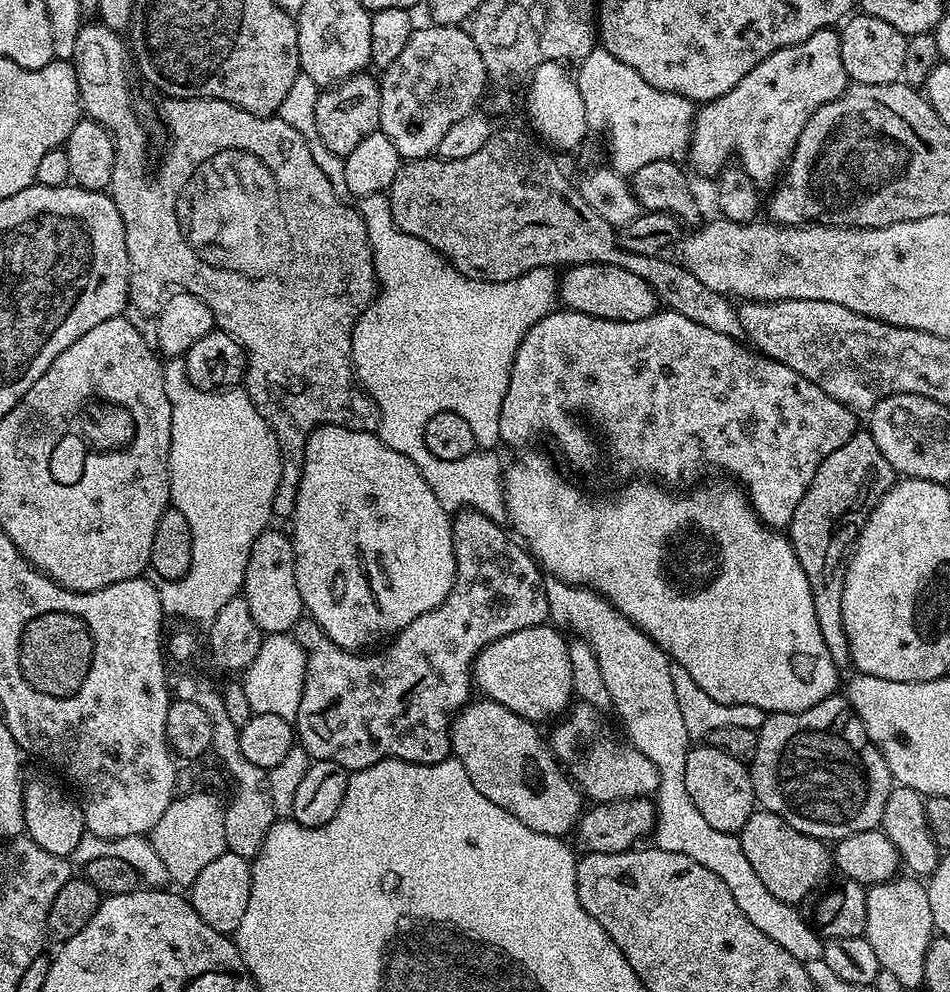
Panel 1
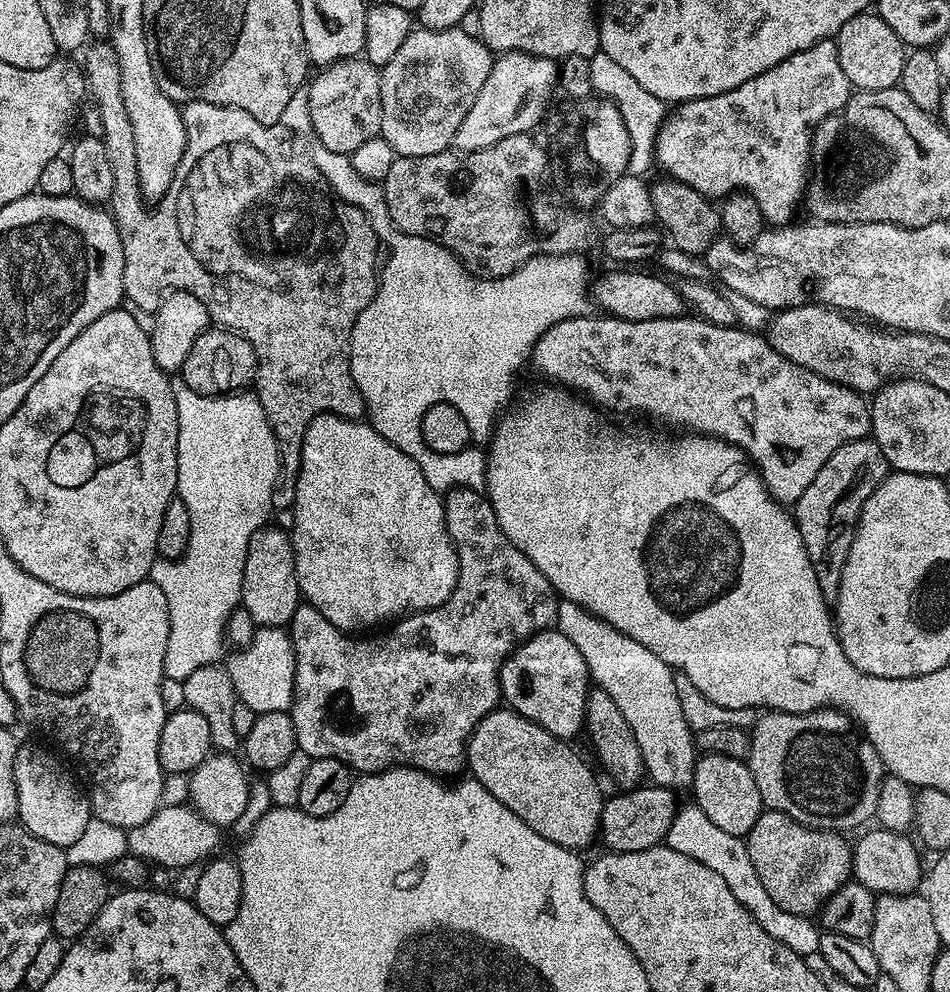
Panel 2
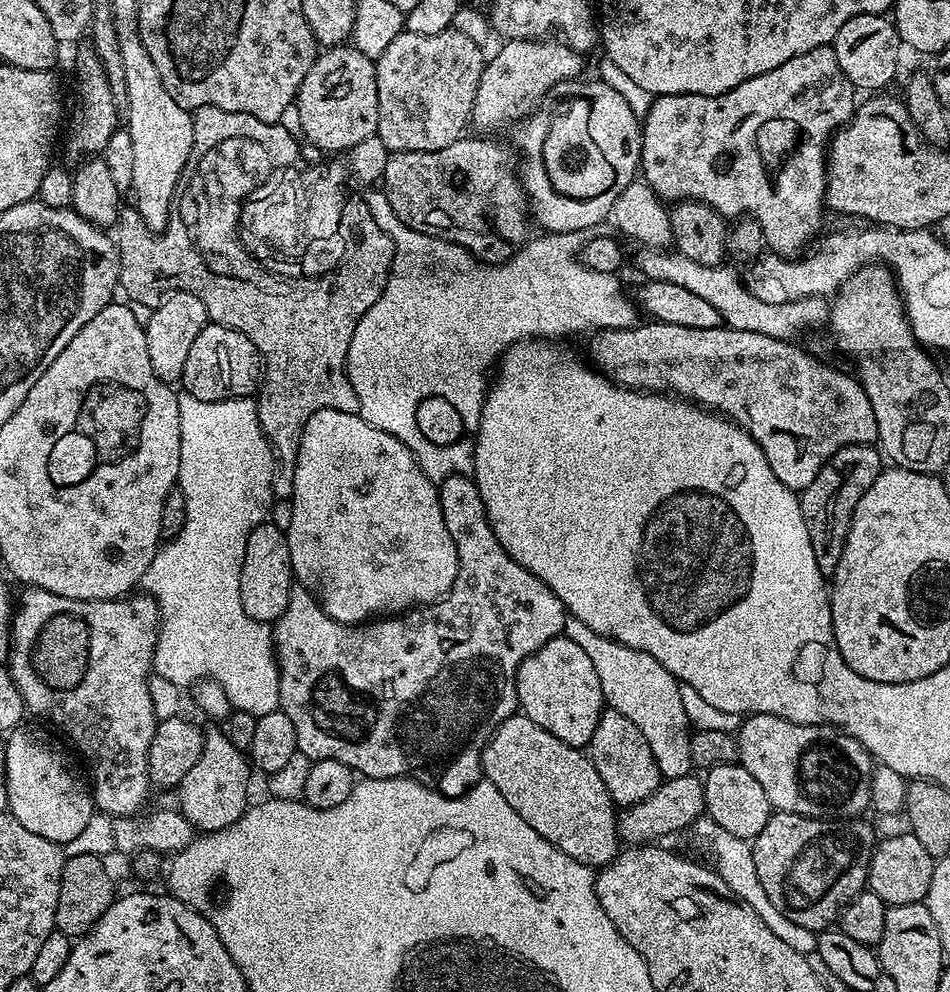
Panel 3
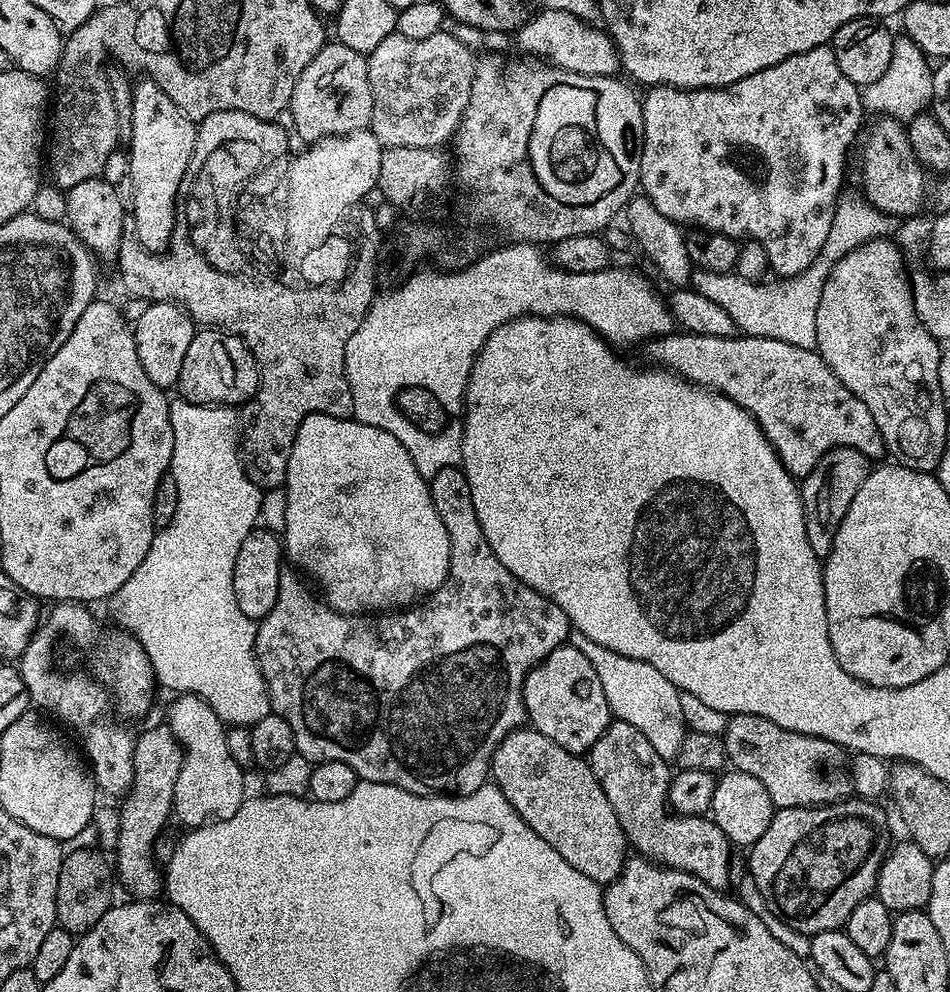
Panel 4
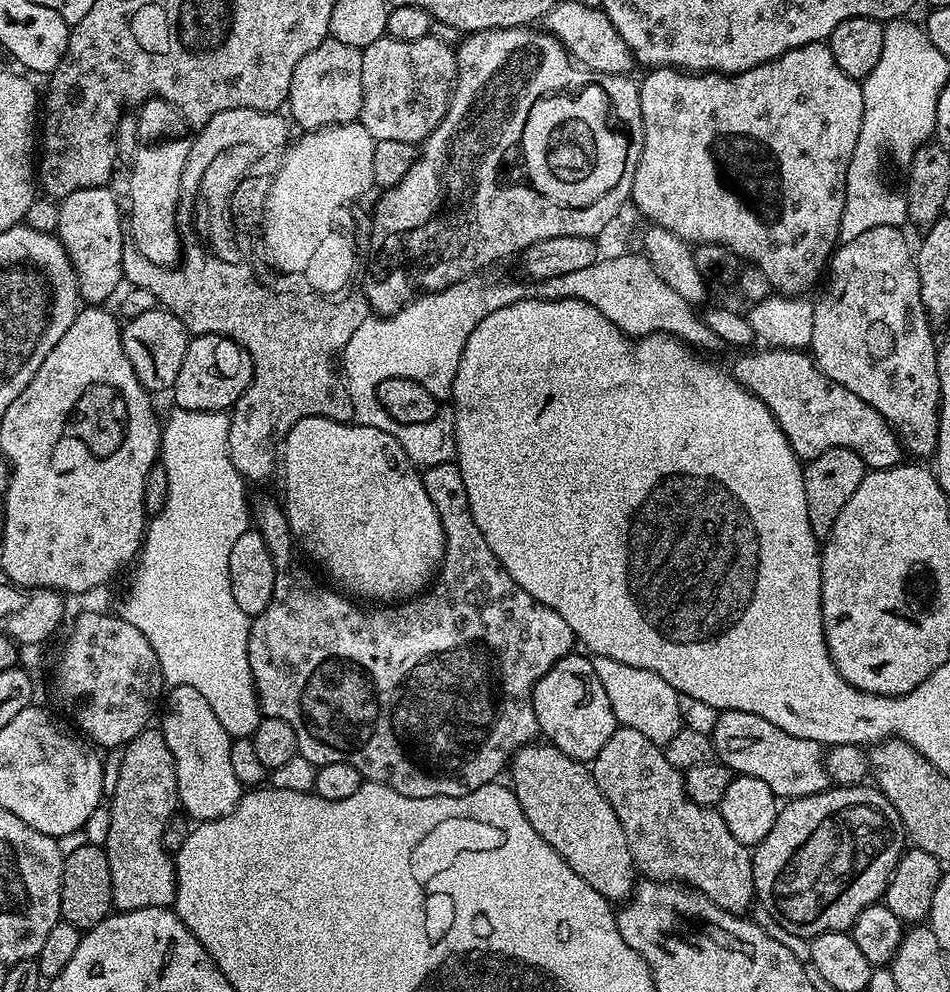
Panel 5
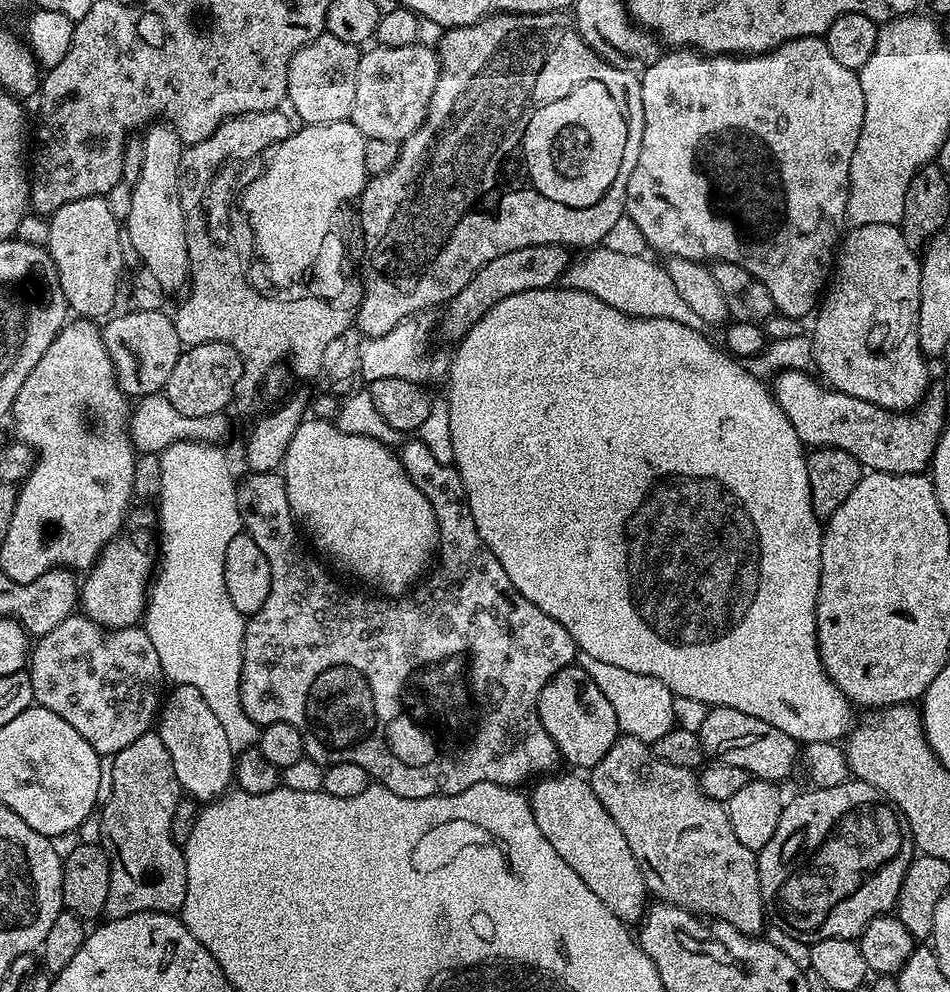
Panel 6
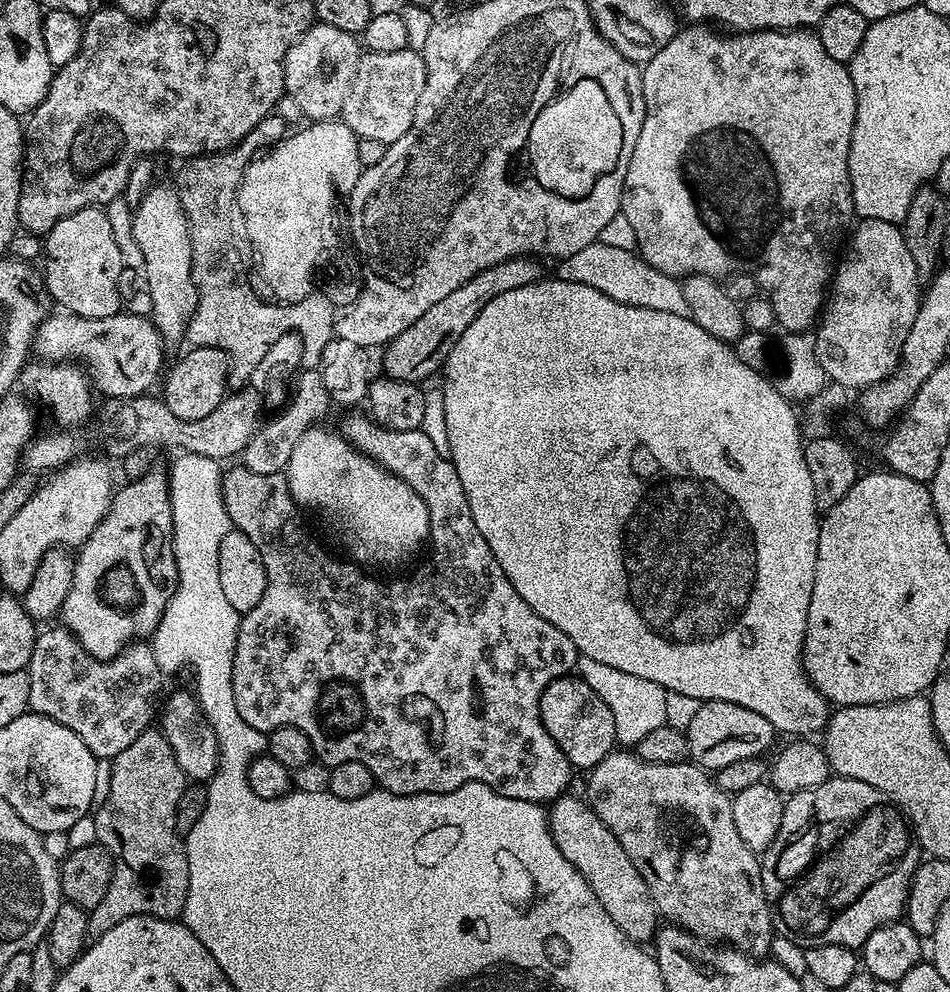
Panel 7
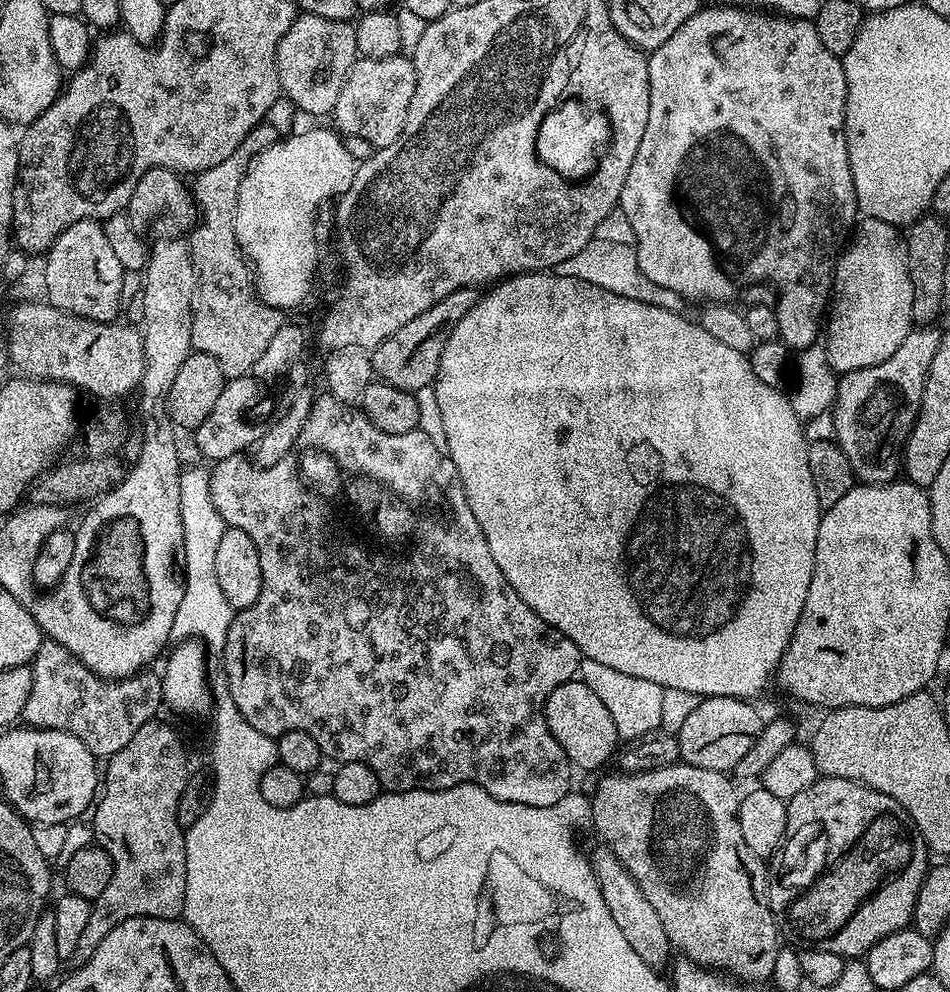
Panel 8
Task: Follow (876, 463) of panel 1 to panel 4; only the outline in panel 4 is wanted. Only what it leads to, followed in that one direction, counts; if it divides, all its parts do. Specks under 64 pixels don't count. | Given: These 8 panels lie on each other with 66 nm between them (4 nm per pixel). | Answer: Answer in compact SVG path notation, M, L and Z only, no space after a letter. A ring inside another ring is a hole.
M835 448L816 463L808 476L803 477L800 501L804 507L806 538L810 538L810 546L816 556L823 558L830 554L834 534L842 518L846 518L846 510L850 510L850 502L854 502L854 494L858 494L869 471L870 461L861 452L853 448Z

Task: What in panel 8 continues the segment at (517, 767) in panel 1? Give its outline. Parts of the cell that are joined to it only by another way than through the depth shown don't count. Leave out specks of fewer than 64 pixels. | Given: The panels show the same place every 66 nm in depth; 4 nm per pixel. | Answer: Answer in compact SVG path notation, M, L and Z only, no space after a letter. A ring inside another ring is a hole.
M607 846L599 847L590 852L592 873L596 876L598 886L602 890L602 898L611 916L614 917L618 930L622 930L626 942L630 942L634 954L638 954L642 962L646 962L654 969L663 969L663 964L669 963L668 955L673 955L674 949L672 943L666 938L666 929L662 927L658 913L654 910L654 906L650 906L646 894L642 894L642 886L634 882L630 870L626 870L626 866L618 862L616 855Z

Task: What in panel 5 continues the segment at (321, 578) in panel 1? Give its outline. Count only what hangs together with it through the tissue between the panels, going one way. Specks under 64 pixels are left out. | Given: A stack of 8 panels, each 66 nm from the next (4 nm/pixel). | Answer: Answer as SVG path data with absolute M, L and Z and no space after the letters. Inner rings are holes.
M307 416L299 420L282 441L282 472L283 468L284 500L282 499L282 507L288 516L288 525L292 531L293 541L303 551L305 548L328 571L333 585L341 584L341 586L336 586L343 589L349 597L359 598L364 602L408 602L419 596L433 583L434 577L439 573L440 564L444 561L442 522L438 518L438 510L434 506L434 502L430 502L430 494L426 494L421 469L413 464L410 457L407 456L407 447L402 443L399 435L386 430L378 430L374 426L362 426L355 422L343 424L330 418Z

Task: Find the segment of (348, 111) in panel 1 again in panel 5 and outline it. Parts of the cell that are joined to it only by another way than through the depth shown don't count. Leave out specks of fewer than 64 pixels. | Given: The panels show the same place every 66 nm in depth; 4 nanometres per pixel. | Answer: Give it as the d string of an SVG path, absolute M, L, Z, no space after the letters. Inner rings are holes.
M331 38L313 43L305 51L298 66L294 66L286 105L291 112L291 119L294 124L296 119L300 130L315 130L359 121L362 110L361 49L346 46L346 42Z

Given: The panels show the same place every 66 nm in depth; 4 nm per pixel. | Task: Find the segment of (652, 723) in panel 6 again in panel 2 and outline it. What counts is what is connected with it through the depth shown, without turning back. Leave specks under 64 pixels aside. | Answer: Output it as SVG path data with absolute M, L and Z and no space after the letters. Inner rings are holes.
M561 599L557 603L554 628L555 631L566 634L566 638L570 638L574 646L578 646L578 654L582 654L588 667L588 675L594 681L595 687L606 690L606 694L614 698L614 706L622 710L622 718L626 718L626 726L630 726L638 742L638 750L642 750L647 779L658 787L671 790L687 789L696 769L698 749L692 728L686 722L686 714L682 714L682 702L678 702L678 686L674 686L677 673L673 672L670 666L666 666L666 662L658 658L658 654L646 650L642 642L634 642L634 638L622 634L620 630L614 630L614 626L610 626L605 620L569 600Z

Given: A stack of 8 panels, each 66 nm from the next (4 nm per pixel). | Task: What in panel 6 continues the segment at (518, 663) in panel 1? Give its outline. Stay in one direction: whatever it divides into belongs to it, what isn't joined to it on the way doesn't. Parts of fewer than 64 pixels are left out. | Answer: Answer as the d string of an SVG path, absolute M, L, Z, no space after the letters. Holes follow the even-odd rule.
M579 666L558 670L558 674L554 674L554 678L546 682L546 686L542 686L536 709L557 753L563 759L565 756L576 770L590 770L595 764L602 762L602 758L606 758L606 750L610 750L610 746L614 746L621 735L614 706L610 706L606 694L598 690L598 682L594 682L594 678L590 678L590 674L586 674L586 670Z

